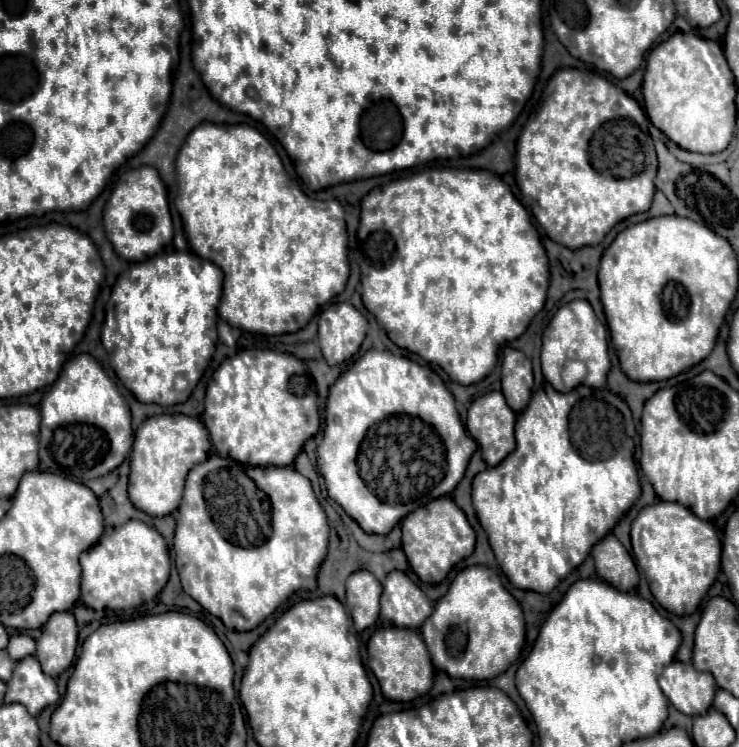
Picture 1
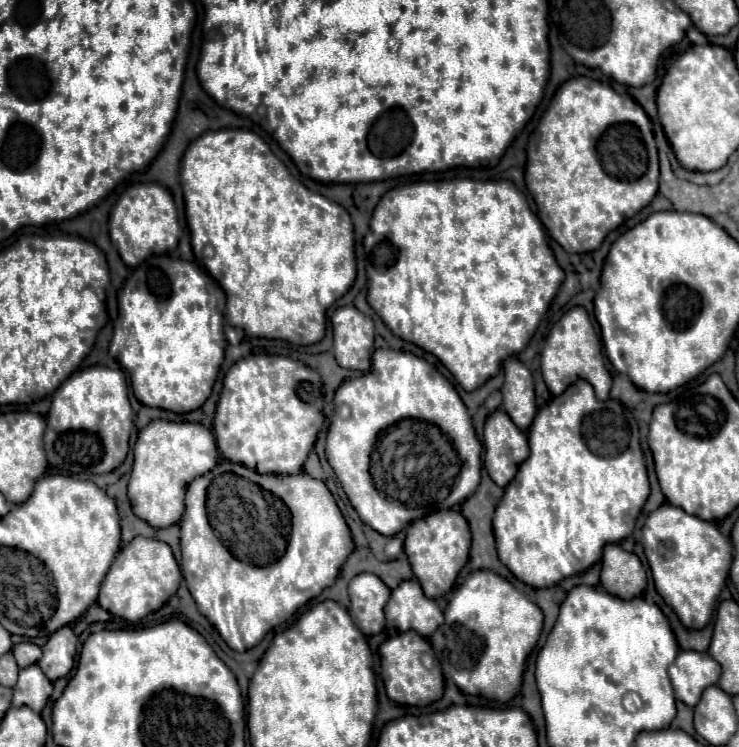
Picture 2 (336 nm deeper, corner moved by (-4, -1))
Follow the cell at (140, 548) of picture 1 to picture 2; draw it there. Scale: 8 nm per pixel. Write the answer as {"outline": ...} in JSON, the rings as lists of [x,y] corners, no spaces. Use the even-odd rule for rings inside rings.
{"outline":[[[136,536],[128,546],[122,546],[112,562],[102,586],[98,604],[114,616],[136,622],[150,612],[156,612],[178,590],[180,568],[174,560],[172,548],[166,542]]]}

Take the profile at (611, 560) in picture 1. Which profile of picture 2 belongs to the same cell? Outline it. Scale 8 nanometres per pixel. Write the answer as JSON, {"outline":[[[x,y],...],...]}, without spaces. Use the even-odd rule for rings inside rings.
{"outline":[[[608,544],[602,554],[600,584],[606,592],[630,600],[640,596],[646,586],[646,570],[640,558],[618,544]]]}

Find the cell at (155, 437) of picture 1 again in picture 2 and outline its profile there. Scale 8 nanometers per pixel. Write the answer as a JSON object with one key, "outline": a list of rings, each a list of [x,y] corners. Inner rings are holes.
{"outline":[[[152,420],[146,428],[142,428],[133,447],[133,455],[132,476],[128,482],[132,512],[154,528],[168,528],[180,522],[188,482],[210,472],[210,468],[218,462],[216,440],[210,430],[202,424],[170,420]]]}

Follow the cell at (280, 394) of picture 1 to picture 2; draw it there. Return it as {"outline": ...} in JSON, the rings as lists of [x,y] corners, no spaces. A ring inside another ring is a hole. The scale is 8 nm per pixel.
{"outline":[[[252,354],[226,372],[214,416],[216,444],[226,460],[246,464],[260,474],[296,474],[322,424],[320,374],[306,364],[300,370],[300,362],[282,355]]]}

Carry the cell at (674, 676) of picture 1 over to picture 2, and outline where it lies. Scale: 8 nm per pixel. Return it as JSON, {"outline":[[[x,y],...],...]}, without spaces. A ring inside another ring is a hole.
{"outline":[[[682,650],[676,662],[668,668],[668,676],[676,700],[682,700],[686,706],[696,706],[702,692],[718,682],[720,664],[706,652]]]}

